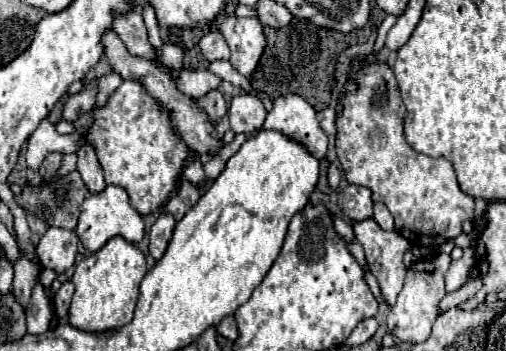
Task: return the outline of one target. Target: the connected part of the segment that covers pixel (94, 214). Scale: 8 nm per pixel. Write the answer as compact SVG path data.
M106 186L102 192L90 194L82 202L78 224L76 224L76 236L80 238L84 248L90 250L90 252L100 250L114 236L122 236L124 240L128 240L132 244L138 244L144 238L144 220L132 208L132 204L128 202L128 194L126 194L124 188L120 188L120 186Z

